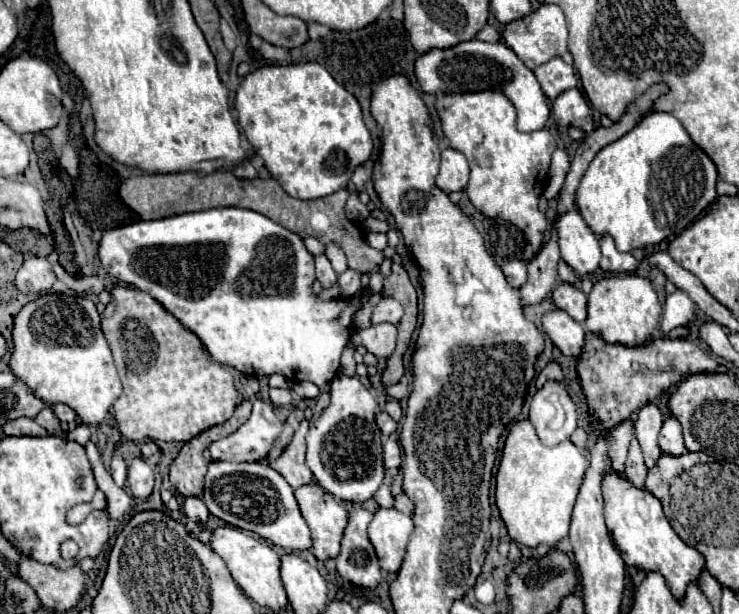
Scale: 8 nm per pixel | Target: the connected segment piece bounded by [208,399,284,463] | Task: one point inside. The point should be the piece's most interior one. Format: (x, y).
(253, 440)

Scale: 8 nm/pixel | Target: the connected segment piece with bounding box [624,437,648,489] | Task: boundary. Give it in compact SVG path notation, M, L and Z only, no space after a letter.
M632 437L632 441L630 441L624 473L628 475L628 479L630 479L636 487L644 489L644 479L646 479L648 467L644 465L644 457L642 457L642 453L640 453L640 443L636 441L636 437Z

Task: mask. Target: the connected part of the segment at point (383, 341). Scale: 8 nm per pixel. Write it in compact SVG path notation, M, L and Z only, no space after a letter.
M372 325L368 329L358 329L354 333L354 343L362 343L376 357L388 359L396 347L396 327L394 325Z

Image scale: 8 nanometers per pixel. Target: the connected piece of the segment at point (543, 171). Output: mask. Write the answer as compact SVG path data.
M480 91L480 93L454 93L444 95L436 101L436 111L442 123L444 137L450 141L450 147L460 151L470 165L470 181L466 185L466 195L470 203L486 217L504 219L514 223L528 239L528 247L524 251L524 259L536 255L538 247L542 245L544 233L548 229L548 219L544 213L538 211L538 197L548 183L548 169L550 157L556 149L556 141L545 128L531 132L520 133L514 125L514 105L500 93L500 91Z

